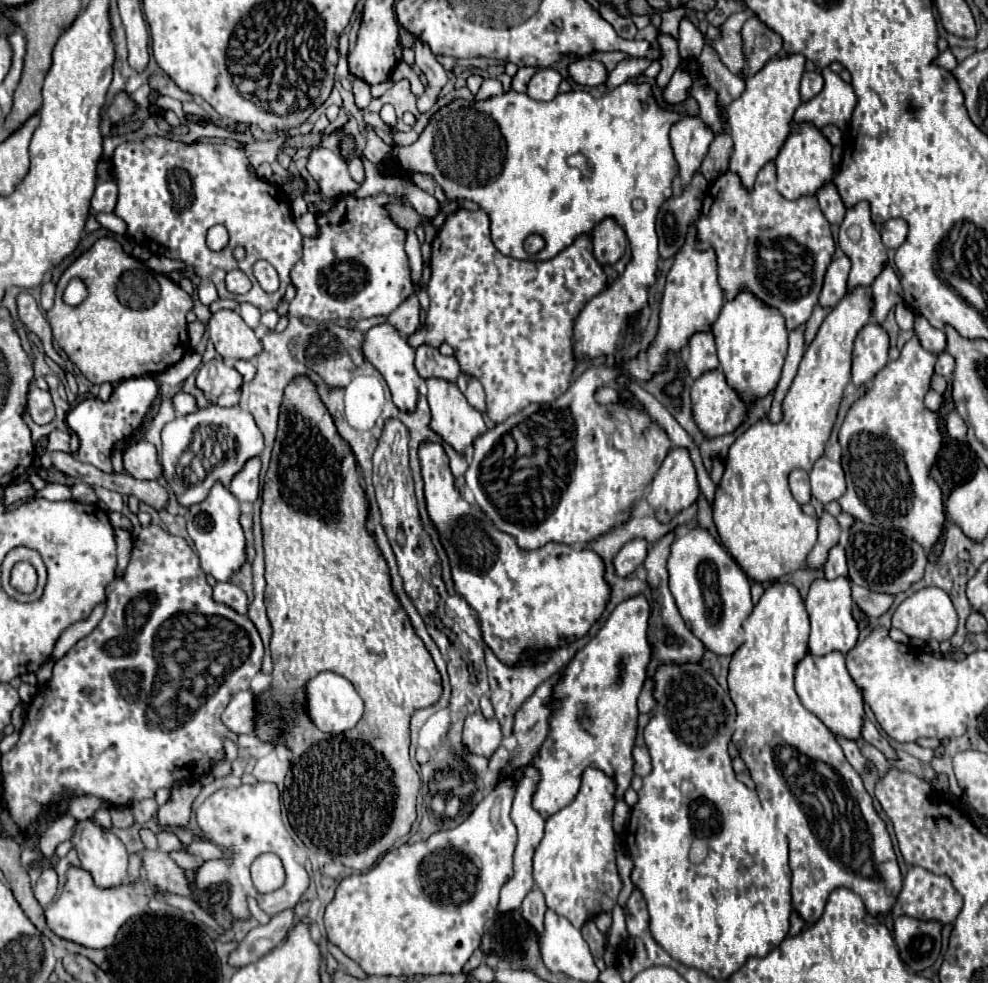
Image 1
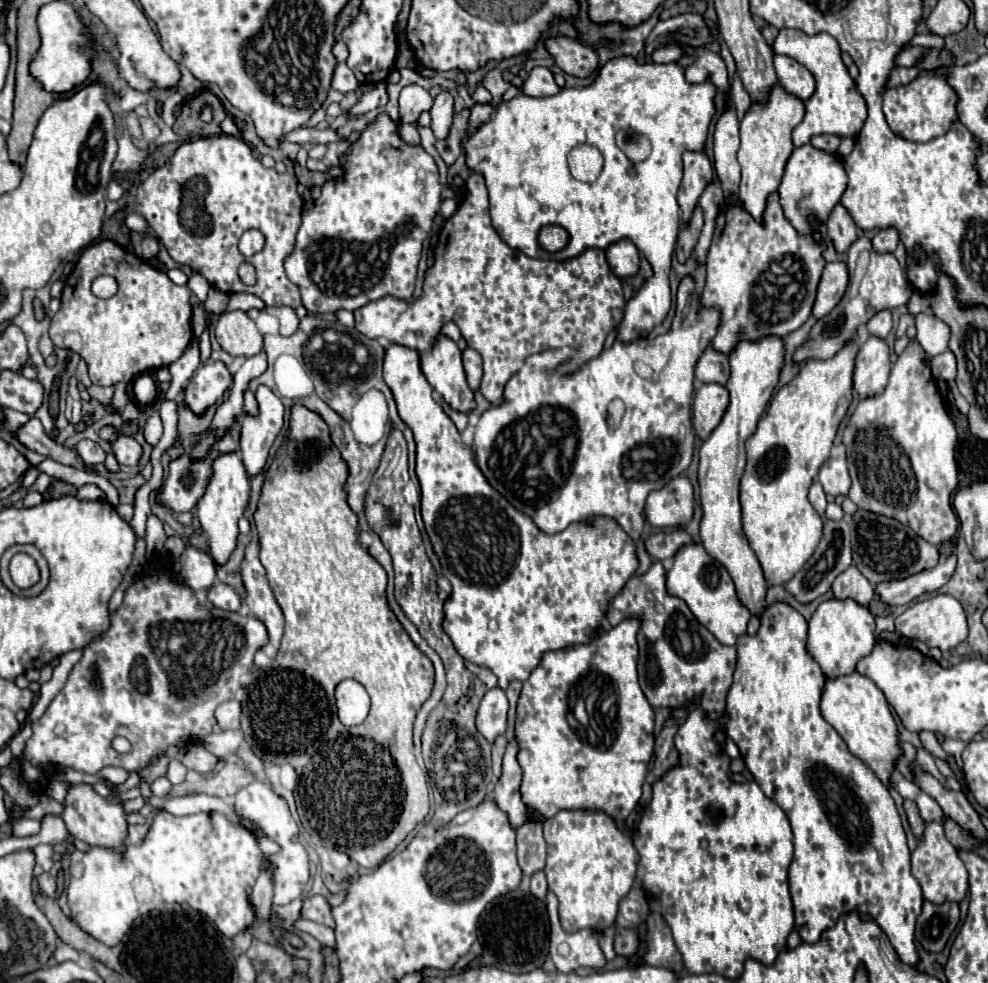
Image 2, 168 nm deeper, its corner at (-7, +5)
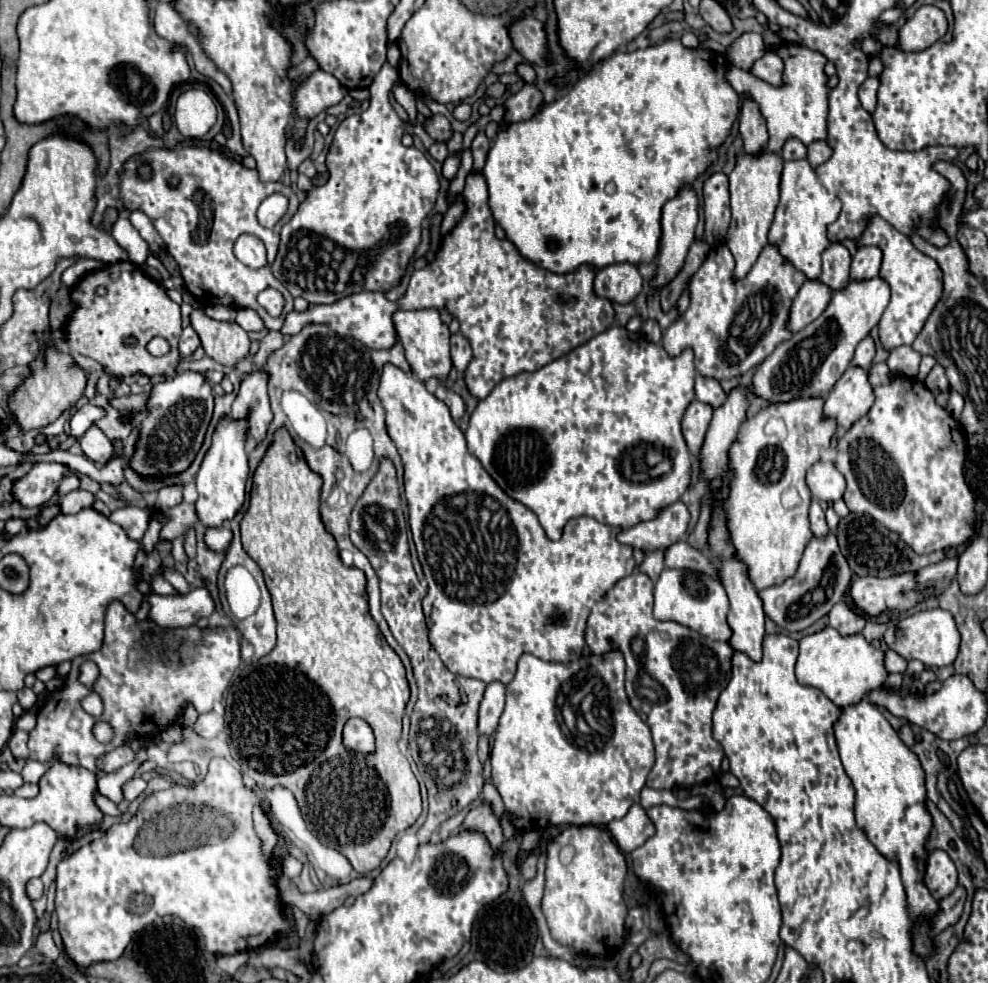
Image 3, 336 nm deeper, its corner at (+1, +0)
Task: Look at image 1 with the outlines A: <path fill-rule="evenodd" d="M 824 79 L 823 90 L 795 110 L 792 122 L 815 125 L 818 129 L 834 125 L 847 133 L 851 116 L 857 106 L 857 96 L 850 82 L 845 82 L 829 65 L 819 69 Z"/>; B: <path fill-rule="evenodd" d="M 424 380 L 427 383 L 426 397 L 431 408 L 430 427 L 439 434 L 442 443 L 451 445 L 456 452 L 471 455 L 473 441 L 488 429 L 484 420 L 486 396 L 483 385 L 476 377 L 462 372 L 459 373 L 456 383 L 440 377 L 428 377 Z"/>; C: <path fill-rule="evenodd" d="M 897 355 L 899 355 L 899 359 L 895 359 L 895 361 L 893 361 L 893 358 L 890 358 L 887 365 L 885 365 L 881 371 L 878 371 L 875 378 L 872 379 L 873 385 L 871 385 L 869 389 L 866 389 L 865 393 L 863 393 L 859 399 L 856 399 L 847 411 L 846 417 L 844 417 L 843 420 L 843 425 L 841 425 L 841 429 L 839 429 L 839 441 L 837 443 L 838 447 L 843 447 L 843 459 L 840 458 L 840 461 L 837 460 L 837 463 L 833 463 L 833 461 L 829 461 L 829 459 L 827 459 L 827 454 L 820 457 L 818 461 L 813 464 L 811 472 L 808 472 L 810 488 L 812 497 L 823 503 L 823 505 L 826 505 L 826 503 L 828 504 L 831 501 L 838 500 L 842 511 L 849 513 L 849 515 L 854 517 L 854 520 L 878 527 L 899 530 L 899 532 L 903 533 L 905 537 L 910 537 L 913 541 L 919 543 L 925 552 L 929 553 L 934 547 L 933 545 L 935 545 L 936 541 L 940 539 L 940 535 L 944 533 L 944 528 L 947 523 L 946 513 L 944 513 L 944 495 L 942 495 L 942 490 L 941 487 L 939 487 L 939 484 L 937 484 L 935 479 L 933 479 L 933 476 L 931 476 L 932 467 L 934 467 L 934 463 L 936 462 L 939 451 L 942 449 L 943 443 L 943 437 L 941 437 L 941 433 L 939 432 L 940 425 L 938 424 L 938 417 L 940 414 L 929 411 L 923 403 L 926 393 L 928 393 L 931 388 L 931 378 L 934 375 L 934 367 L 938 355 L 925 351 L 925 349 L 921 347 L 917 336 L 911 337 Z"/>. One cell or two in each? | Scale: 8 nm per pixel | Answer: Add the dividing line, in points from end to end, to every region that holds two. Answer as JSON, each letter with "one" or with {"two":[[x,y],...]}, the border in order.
{"A":"one","B":{"two":[[456,383],[466,400],[483,414]]},"C":{"two":[[840,460],[845,479],[845,489],[838,500]]}}

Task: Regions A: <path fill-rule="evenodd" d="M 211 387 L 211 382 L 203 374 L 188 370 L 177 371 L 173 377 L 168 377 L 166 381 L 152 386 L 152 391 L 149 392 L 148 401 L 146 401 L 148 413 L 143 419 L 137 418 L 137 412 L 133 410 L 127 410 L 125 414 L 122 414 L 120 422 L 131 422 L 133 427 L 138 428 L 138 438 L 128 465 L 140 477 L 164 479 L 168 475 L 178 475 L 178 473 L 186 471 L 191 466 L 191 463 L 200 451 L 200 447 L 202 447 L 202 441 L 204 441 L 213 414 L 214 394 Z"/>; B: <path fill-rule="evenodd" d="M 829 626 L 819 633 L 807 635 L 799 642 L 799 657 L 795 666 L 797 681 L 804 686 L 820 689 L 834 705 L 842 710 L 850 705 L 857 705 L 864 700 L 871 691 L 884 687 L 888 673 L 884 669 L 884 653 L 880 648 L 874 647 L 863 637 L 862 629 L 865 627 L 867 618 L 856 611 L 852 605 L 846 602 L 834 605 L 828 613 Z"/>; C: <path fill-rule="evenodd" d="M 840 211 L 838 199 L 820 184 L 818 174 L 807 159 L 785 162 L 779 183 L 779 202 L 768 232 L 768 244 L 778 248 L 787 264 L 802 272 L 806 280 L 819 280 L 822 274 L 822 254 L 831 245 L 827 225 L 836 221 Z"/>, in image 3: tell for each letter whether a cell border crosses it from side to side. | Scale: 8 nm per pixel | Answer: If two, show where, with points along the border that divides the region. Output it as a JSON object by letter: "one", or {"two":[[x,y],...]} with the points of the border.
{"A":"one","B":{"two":[[828,626],[835,628],[844,636],[860,634]]},"C":"one"}

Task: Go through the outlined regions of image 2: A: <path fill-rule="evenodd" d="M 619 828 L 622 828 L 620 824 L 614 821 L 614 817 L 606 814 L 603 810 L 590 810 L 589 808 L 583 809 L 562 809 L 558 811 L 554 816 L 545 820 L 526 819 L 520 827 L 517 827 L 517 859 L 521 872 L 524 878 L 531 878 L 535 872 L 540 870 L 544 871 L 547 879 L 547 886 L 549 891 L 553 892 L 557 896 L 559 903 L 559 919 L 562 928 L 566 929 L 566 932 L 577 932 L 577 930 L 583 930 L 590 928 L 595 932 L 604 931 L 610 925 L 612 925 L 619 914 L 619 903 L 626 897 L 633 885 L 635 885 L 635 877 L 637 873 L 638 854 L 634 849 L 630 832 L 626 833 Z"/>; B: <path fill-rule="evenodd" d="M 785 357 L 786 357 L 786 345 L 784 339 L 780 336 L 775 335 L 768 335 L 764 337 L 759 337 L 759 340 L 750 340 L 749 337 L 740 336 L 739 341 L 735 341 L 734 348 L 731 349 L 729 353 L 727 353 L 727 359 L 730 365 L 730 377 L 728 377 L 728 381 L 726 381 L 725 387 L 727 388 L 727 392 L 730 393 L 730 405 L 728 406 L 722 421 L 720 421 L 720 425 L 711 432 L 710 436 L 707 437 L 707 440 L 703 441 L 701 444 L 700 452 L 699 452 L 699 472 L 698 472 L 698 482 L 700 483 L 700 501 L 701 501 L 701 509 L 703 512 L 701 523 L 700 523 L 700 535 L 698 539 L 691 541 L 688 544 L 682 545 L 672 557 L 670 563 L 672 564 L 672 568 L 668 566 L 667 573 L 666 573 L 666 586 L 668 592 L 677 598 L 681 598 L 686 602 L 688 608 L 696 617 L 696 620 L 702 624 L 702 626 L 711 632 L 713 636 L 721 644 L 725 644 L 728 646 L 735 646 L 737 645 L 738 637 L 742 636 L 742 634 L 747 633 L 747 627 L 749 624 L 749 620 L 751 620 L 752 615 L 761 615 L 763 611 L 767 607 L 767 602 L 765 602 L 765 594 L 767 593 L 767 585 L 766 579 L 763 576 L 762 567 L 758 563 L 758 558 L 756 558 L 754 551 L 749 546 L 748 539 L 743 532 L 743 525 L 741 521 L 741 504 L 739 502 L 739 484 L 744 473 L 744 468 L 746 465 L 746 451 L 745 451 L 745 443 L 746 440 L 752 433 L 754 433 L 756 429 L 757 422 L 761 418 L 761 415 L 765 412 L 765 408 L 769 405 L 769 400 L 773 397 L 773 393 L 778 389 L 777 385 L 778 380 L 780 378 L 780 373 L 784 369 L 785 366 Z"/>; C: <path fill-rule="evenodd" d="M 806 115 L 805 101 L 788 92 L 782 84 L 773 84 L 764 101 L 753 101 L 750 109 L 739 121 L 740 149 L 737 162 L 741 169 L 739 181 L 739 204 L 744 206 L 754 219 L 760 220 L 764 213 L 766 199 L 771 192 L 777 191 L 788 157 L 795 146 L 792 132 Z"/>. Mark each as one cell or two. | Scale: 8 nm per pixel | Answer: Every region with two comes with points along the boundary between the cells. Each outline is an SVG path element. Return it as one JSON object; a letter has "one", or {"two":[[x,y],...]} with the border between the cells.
{"A":{"two":[[543,820],[542,834],[546,845],[543,869]]},"B":{"two":[[697,539],[725,568],[733,580],[737,597],[753,614]]},"C":"one"}

